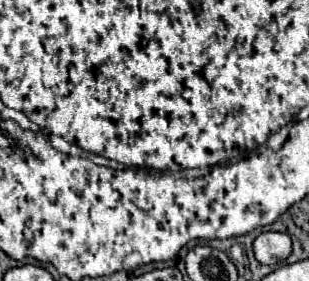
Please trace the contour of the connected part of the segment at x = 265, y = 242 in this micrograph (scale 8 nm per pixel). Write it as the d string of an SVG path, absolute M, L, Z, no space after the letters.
M261 233L255 243L253 243L253 251L259 263L263 265L277 265L281 261L285 261L291 255L291 237L287 233Z

